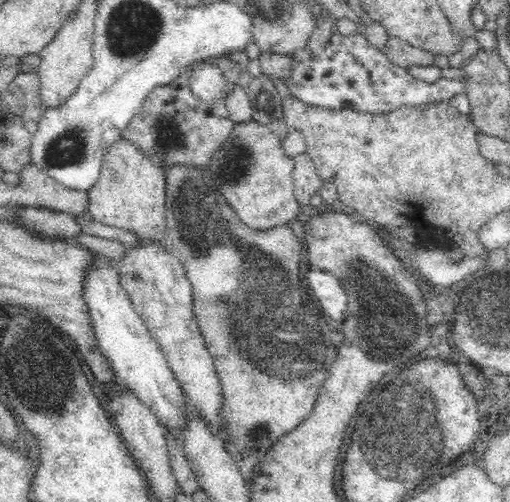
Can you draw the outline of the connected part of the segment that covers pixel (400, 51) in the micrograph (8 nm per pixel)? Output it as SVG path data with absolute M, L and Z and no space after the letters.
M387 33L385 43L383 43L381 49L393 63L401 67L413 63L415 65L431 65L434 63L432 52L415 47L396 35L388 35Z

